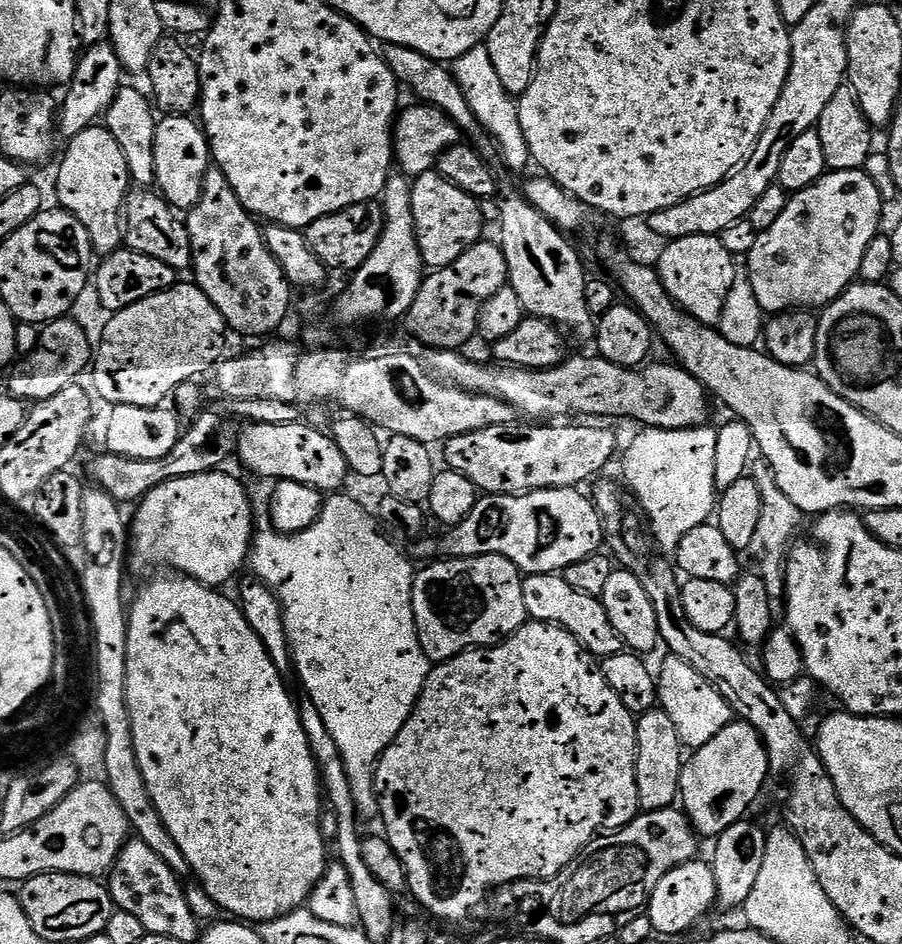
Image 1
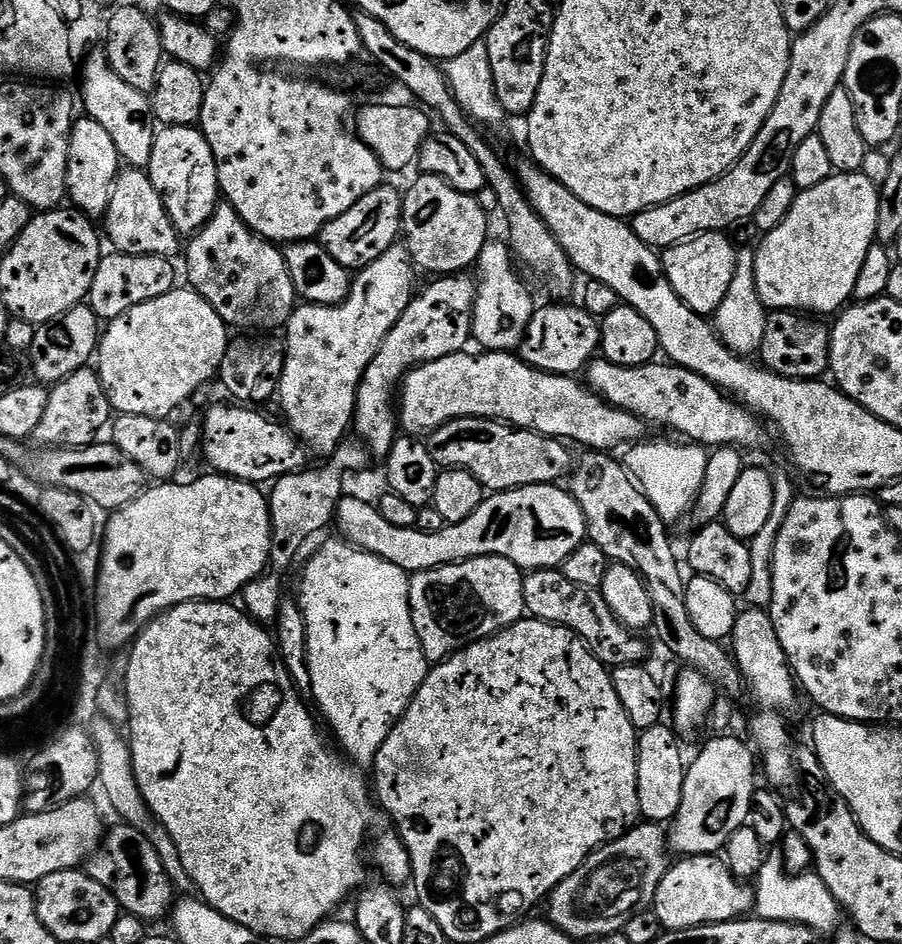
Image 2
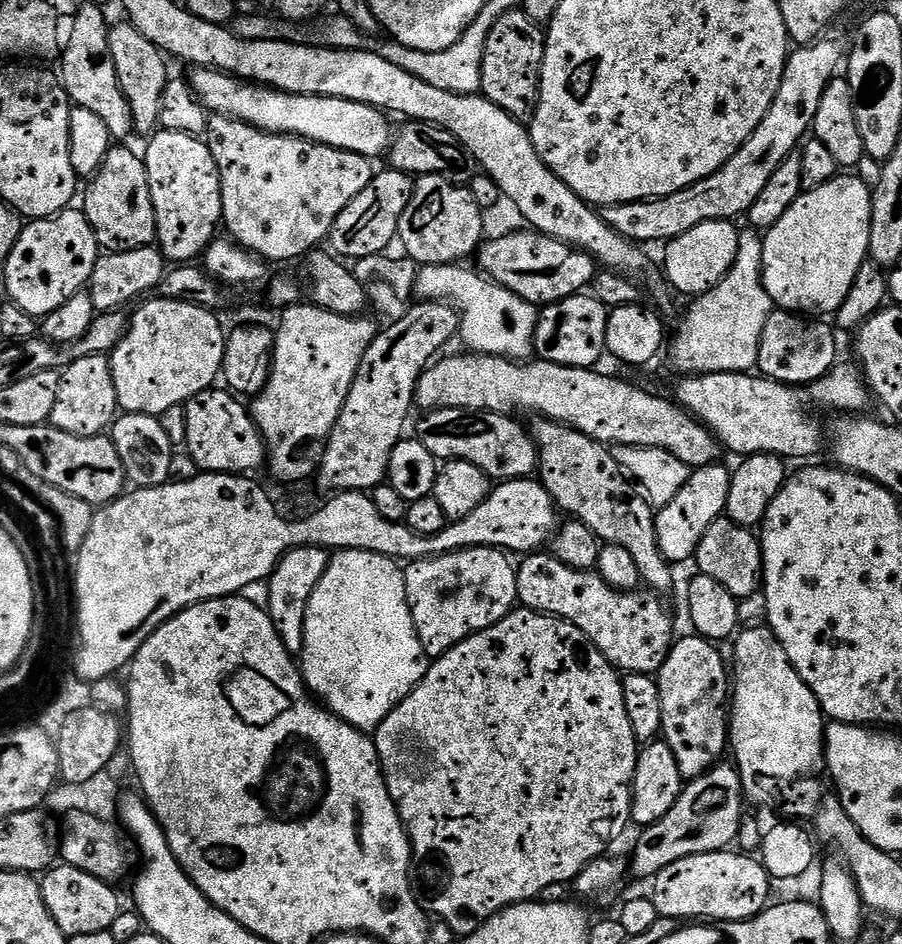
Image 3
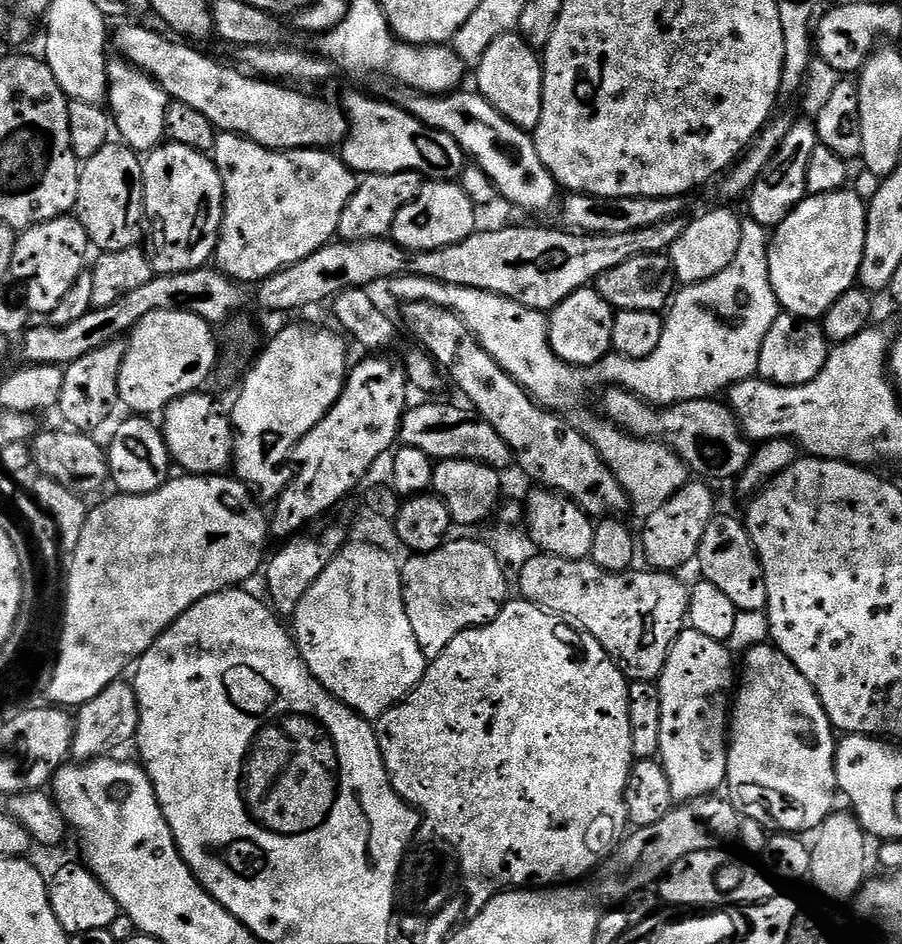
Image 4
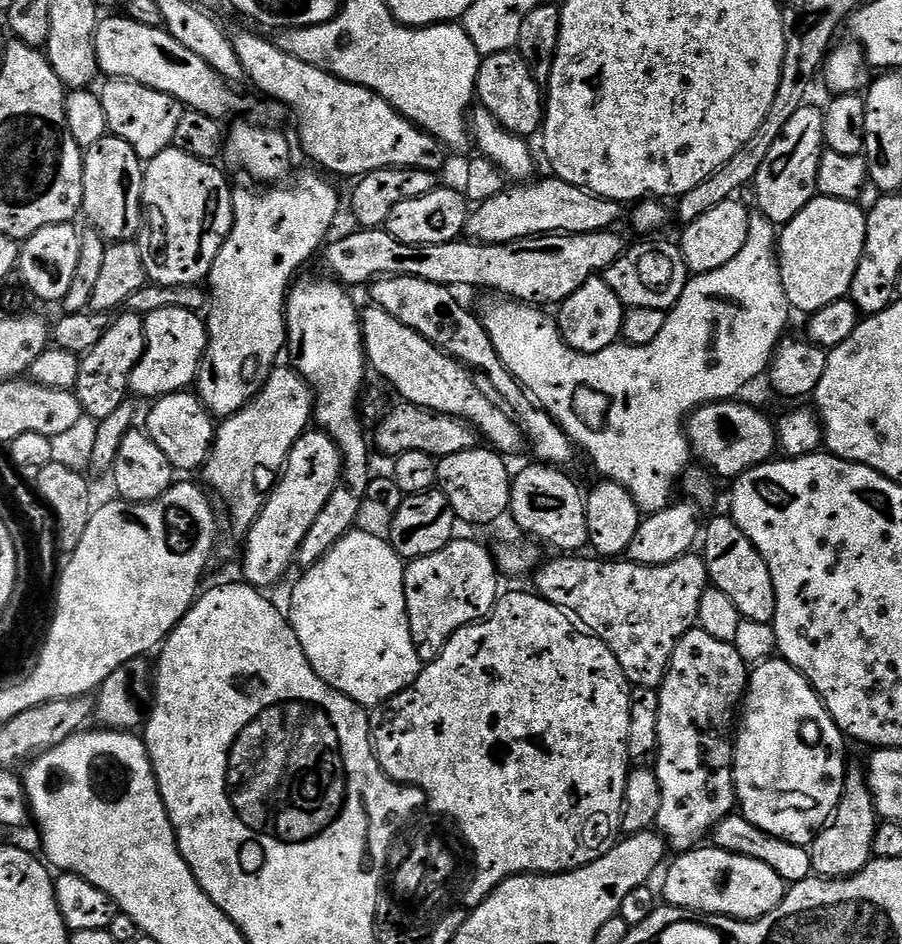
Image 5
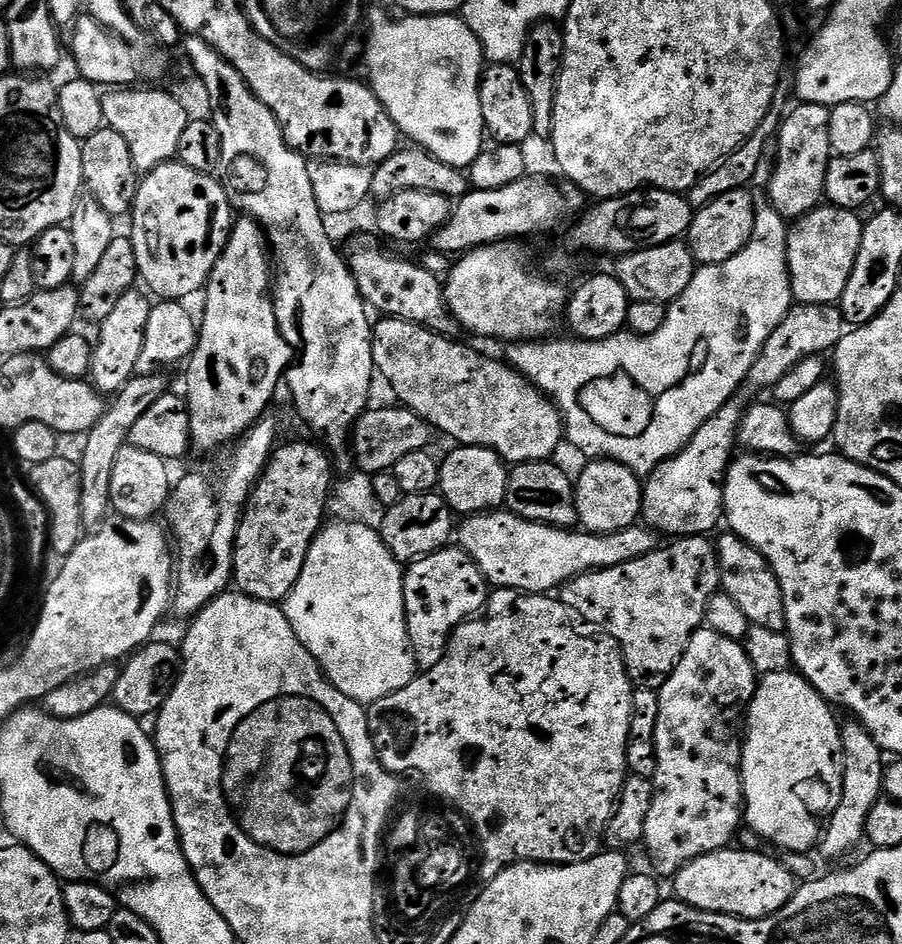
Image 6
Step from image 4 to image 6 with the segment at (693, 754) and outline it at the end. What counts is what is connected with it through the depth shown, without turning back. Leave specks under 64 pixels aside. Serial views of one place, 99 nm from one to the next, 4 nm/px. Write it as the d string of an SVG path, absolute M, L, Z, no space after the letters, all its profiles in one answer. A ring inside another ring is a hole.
M704 626L689 638L676 669L660 685L656 793L650 802L642 841L657 877L675 877L694 858L721 852L737 839L744 806L740 781L742 721L757 683L758 673L743 643L728 640Z

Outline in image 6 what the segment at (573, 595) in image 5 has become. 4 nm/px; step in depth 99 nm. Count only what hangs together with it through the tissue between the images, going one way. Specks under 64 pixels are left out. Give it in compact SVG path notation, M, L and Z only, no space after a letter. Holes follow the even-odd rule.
M707 535L676 538L665 544L634 562L584 572L558 589L558 599L581 621L615 640L636 688L656 690L667 680L684 645L705 623L710 598L720 588L716 545Z

